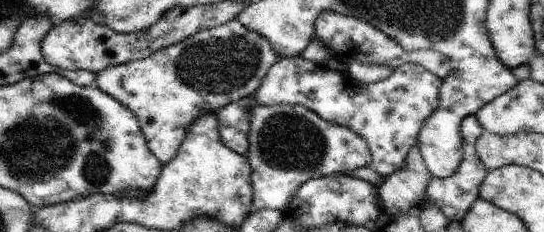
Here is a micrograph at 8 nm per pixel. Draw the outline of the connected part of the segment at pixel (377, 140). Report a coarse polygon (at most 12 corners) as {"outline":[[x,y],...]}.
{"outline":[[281,58],[253,97],[359,133],[384,179],[404,166],[443,79],[405,63],[365,85]]}

